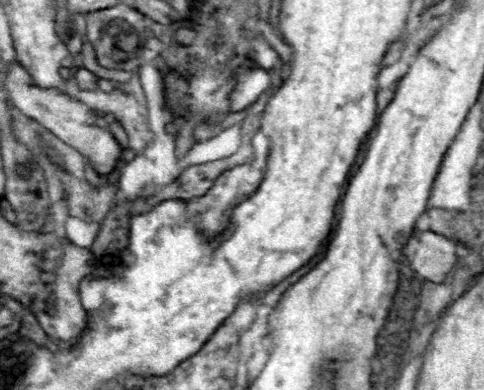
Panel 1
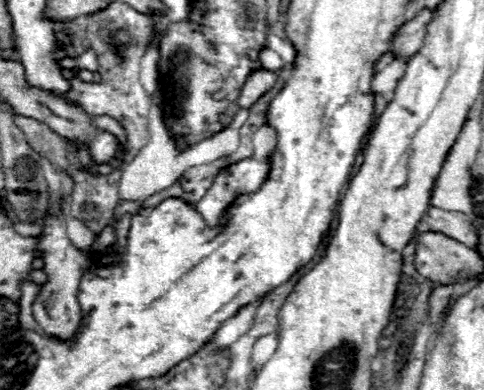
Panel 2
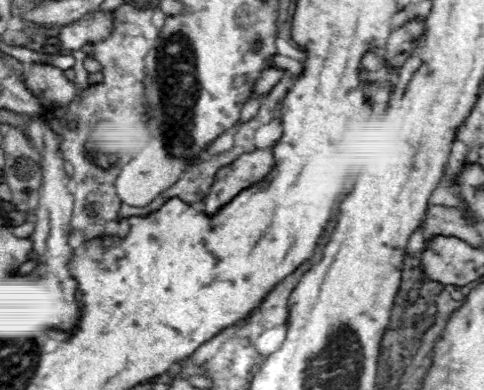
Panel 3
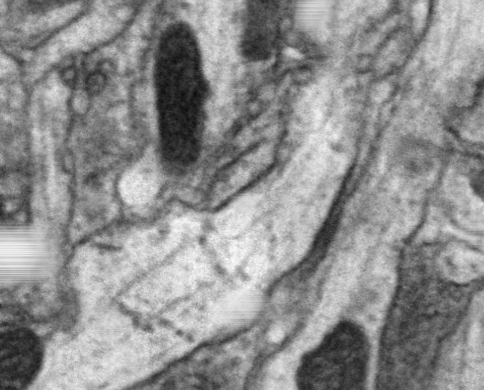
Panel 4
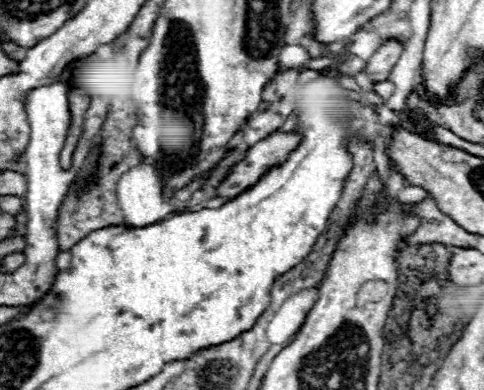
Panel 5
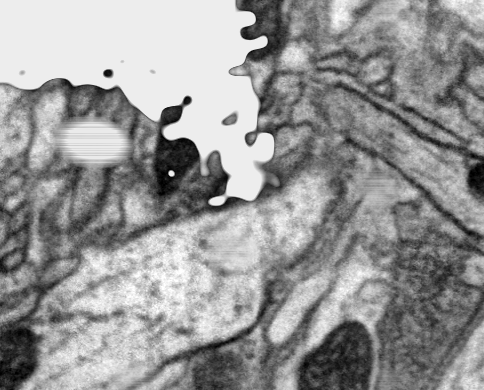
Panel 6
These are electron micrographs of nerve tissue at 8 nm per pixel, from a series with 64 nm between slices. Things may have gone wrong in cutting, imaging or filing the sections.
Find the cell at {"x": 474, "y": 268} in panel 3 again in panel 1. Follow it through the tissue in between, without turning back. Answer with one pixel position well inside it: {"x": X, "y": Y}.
{"x": 430, "y": 255}

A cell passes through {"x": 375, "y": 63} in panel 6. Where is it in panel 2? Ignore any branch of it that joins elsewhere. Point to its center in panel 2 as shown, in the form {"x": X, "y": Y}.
{"x": 408, "y": 41}

